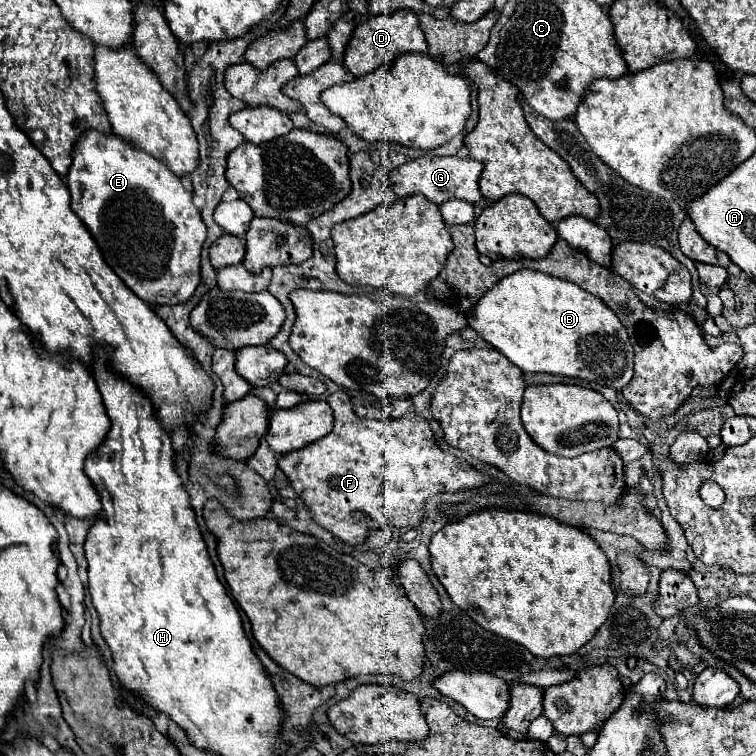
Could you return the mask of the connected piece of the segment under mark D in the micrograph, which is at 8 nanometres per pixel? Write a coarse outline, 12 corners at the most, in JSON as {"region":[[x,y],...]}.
{"region":[[413,11],[365,19],[343,65],[367,75],[397,55],[425,53]]}

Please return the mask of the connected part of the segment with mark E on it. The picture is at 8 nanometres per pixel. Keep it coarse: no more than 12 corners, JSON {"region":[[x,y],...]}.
{"region":[[115,133],[73,147],[71,209],[139,299],[201,281],[181,179]]}

